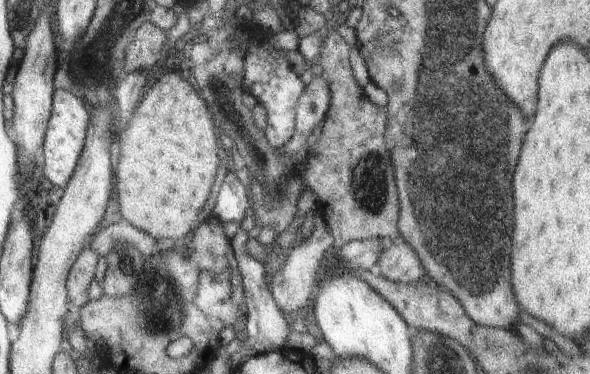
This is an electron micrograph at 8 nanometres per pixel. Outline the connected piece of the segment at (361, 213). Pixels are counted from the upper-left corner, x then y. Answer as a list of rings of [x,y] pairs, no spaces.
[[[331,27],[324,32],[316,69],[328,83],[330,102],[320,137],[308,150],[305,170],[286,172],[284,190],[278,200],[266,198],[266,192],[274,188],[272,182],[264,184],[260,180],[250,180],[256,223],[260,228],[270,224],[276,232],[272,249],[279,250],[278,237],[295,222],[298,200],[308,188],[316,194],[316,214],[322,216],[333,236],[333,250],[340,250],[352,241],[390,238],[394,242],[400,239],[395,167],[385,141],[387,108],[372,104],[354,79],[349,60],[350,49],[351,46],[340,33]]]

